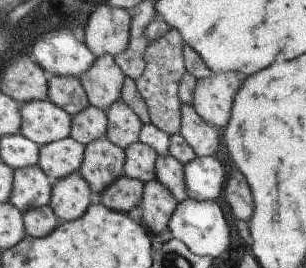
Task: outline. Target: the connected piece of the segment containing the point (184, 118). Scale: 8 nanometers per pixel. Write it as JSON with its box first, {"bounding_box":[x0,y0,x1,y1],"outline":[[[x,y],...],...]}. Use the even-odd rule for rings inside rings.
{"bounding_box":[179,103,218,156],"outline":[[[187,103],[179,105],[179,133],[184,138],[186,143],[191,145],[196,156],[214,156],[218,149],[218,129],[209,126],[195,111],[194,108]]]}

